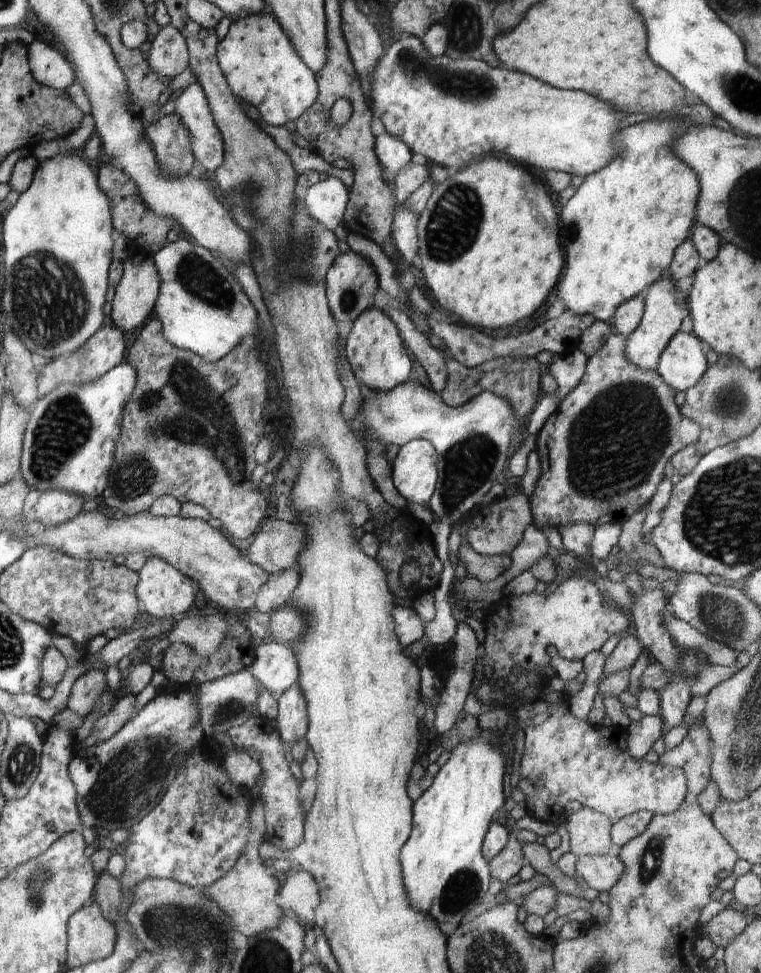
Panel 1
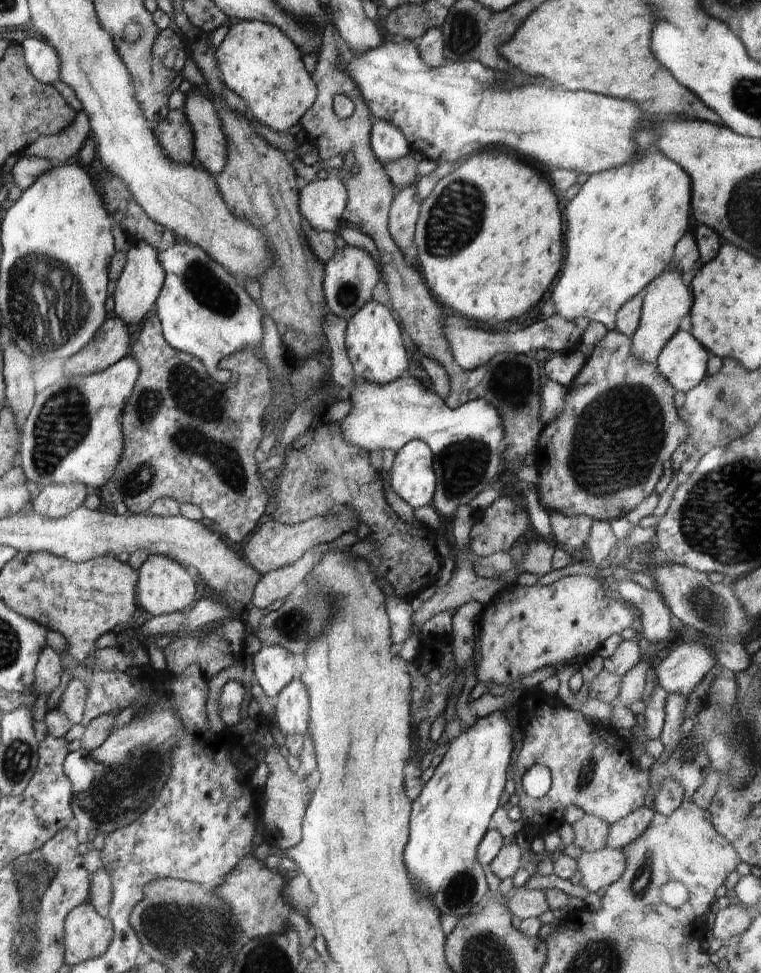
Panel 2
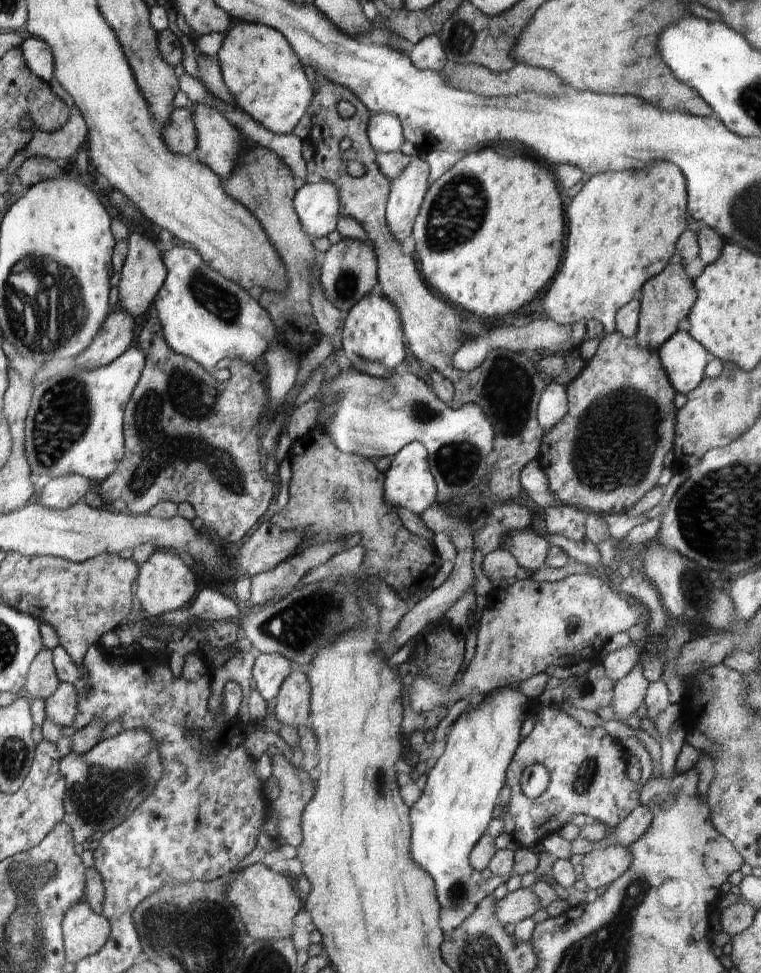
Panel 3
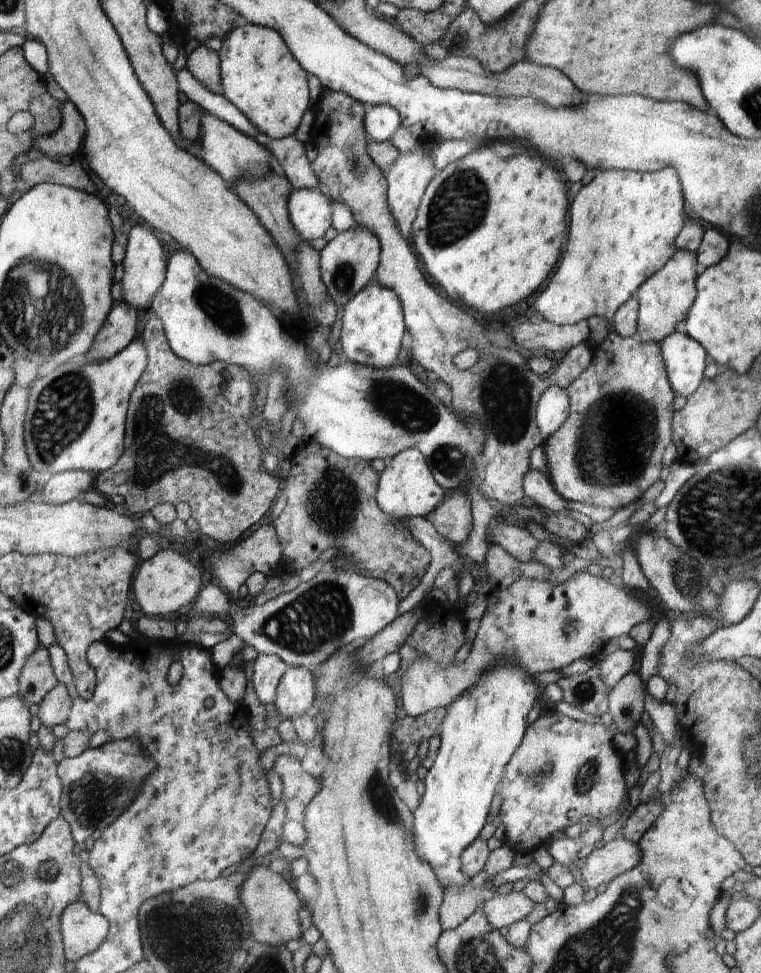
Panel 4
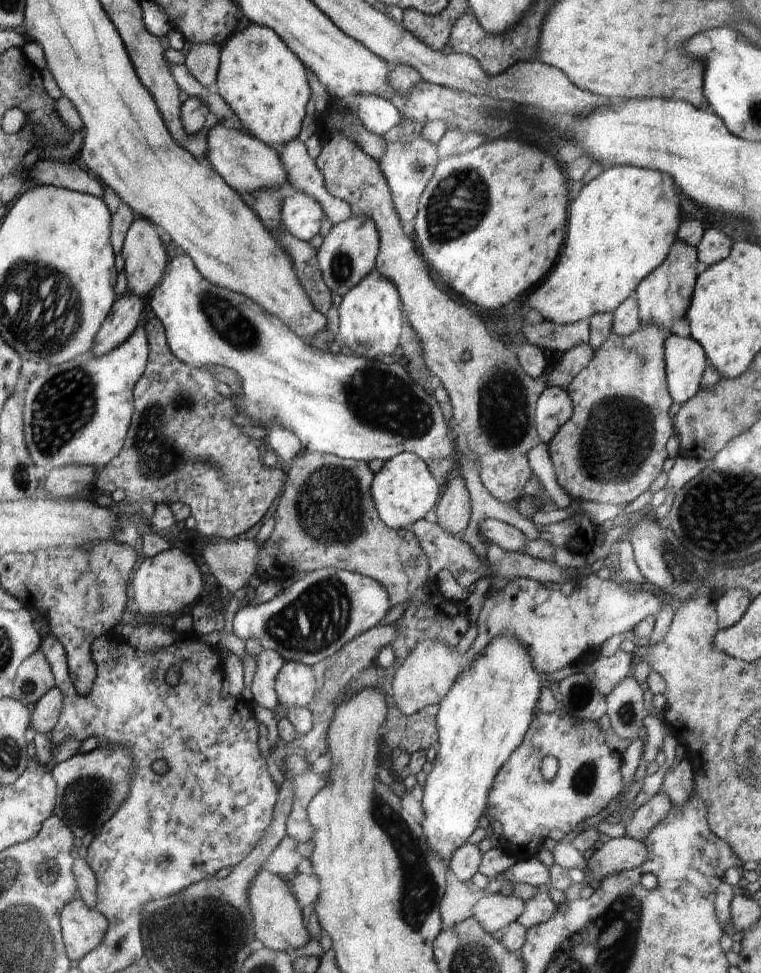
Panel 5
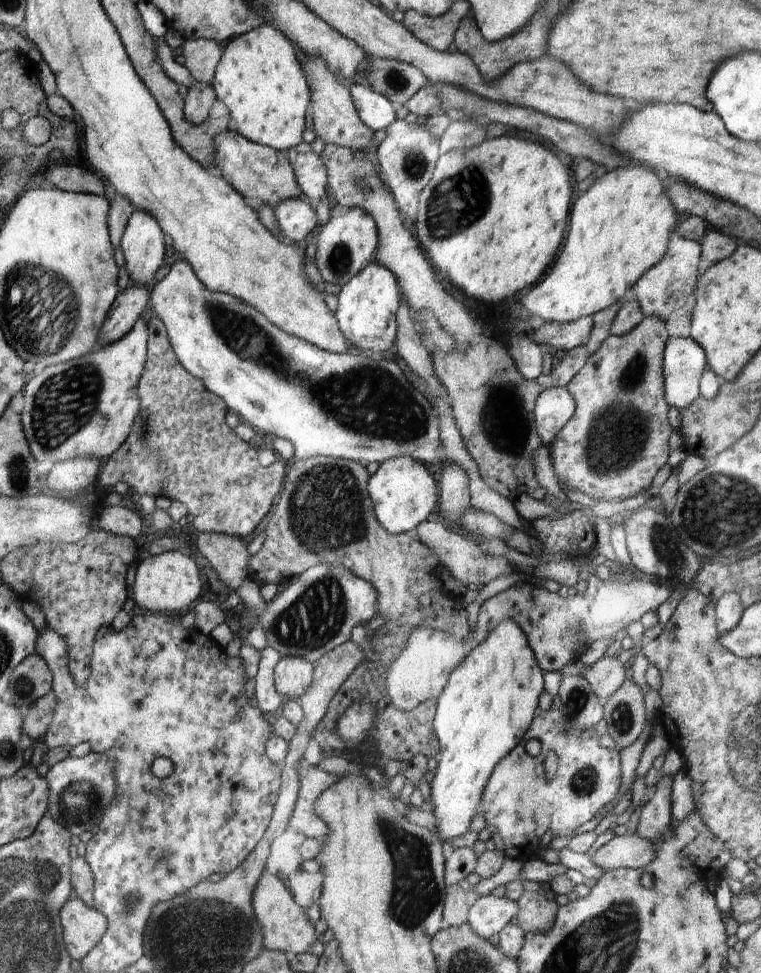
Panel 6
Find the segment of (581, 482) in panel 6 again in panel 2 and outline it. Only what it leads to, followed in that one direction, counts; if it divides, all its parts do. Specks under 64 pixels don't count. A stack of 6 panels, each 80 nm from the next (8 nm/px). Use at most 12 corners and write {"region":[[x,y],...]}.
{"region":[[609,333],[539,432],[540,504],[625,518],[689,435]]}

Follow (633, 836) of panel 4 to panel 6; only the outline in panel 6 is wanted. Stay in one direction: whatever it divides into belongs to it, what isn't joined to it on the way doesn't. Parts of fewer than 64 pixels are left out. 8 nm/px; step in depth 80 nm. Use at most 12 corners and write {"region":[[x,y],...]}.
{"region":[[660,776],[656,793],[638,810],[632,833],[650,841],[667,831],[673,778]]}

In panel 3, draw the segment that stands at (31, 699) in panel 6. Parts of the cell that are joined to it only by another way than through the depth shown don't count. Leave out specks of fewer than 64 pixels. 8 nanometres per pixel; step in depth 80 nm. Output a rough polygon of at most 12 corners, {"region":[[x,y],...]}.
{"region":[[44,647],[22,694],[46,700],[60,683],[53,652]]}

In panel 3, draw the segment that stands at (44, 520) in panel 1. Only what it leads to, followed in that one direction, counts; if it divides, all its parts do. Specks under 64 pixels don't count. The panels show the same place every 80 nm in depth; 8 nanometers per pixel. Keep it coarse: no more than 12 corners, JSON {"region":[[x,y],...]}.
{"region":[[77,474],[51,478],[39,503],[68,509],[90,491]]}

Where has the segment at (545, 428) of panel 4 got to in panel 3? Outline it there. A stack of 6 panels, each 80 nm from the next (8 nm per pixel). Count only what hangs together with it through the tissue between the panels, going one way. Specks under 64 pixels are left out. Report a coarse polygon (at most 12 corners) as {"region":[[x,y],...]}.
{"region":[[550,381],[537,406],[537,421],[550,430],[568,412],[565,386]]}

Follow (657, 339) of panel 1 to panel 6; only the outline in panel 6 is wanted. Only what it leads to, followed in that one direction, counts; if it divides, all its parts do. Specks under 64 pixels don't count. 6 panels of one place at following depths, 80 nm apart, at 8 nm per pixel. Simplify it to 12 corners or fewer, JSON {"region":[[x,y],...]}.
{"region":[[677,230],[633,286],[647,317],[686,306],[701,244]]}

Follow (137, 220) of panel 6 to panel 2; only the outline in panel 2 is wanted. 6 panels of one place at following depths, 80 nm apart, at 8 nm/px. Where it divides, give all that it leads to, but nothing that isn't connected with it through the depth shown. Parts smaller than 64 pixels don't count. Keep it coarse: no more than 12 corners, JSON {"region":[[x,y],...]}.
{"region":[[147,242],[132,243],[113,314],[138,324],[158,300],[165,270]]}

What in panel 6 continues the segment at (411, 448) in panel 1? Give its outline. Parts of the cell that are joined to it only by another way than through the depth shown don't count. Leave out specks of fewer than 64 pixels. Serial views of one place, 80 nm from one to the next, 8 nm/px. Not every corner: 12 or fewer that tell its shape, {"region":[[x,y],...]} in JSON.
{"region":[[403,456],[368,481],[390,534],[416,529],[438,506],[436,474]]}

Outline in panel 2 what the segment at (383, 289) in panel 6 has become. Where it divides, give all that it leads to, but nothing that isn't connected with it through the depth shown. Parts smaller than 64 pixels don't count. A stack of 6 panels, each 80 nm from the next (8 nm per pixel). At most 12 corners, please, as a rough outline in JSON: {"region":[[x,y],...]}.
{"region":[[370,300],[347,320],[345,345],[360,380],[408,373],[402,326]]}

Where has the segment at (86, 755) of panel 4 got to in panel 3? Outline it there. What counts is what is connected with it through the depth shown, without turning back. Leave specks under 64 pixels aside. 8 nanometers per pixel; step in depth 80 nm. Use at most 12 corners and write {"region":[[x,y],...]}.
{"region":[[153,732],[60,759],[76,842],[126,821],[165,768]]}

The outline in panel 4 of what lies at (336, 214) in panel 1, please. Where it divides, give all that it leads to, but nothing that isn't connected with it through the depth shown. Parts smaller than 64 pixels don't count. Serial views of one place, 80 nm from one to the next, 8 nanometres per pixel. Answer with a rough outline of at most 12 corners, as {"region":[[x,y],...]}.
{"region":[[321,187],[292,192],[287,207],[300,240],[332,226],[331,198]]}

